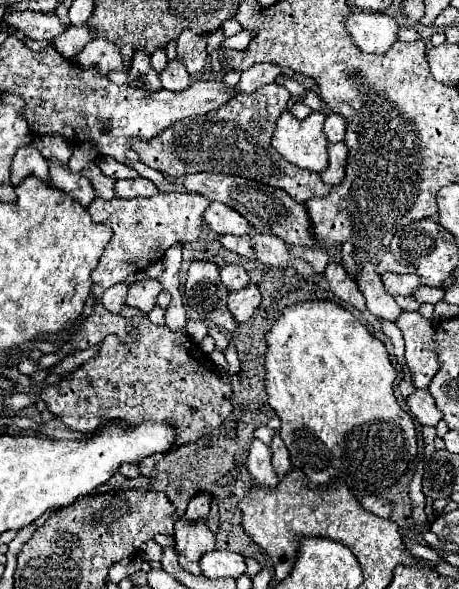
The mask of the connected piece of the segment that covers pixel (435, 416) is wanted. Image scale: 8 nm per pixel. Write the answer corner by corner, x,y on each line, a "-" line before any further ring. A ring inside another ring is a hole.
414,390
412,396
408,396
406,400
410,412
418,418
420,424
428,424
428,426
436,426
442,420
442,412
436,408
434,398
430,396
428,390

